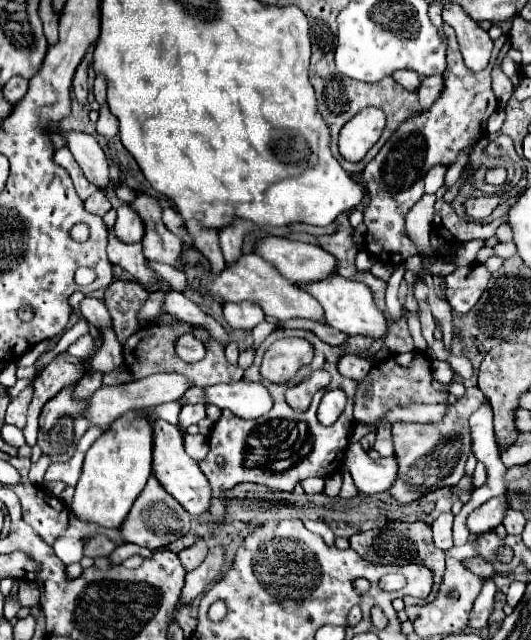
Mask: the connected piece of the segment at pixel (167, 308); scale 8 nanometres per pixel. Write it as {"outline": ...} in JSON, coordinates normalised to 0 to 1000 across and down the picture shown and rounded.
{"outline":[[[316,453],[313,456],[309,475],[305,475],[305,491],[320,491],[320,494],[331,494],[335,500],[362,503],[362,506],[384,506],[411,531],[429,534],[429,531],[422,531],[426,516],[399,494],[380,488],[362,469],[354,469],[347,459],[339,459],[331,453]]]}

